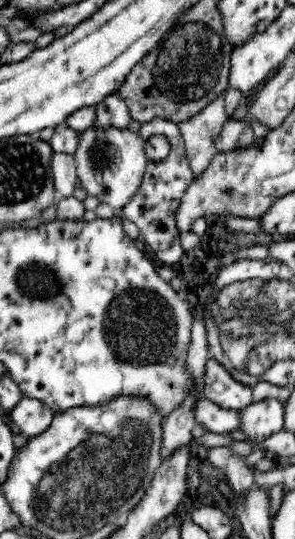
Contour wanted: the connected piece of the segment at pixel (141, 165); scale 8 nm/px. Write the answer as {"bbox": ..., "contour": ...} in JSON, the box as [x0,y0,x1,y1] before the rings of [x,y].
{"bbox":[74,126,149,209],"contour":[[[92,126],[86,131],[80,131],[79,134],[80,142],[78,142],[78,148],[74,152],[78,179],[88,191],[88,195],[100,199],[102,203],[109,204],[113,209],[122,208],[138,192],[145,166],[149,162],[142,150],[145,140],[138,132],[128,128],[124,128],[124,130],[118,130],[117,128],[103,130],[103,128],[98,128],[96,130]]]}

